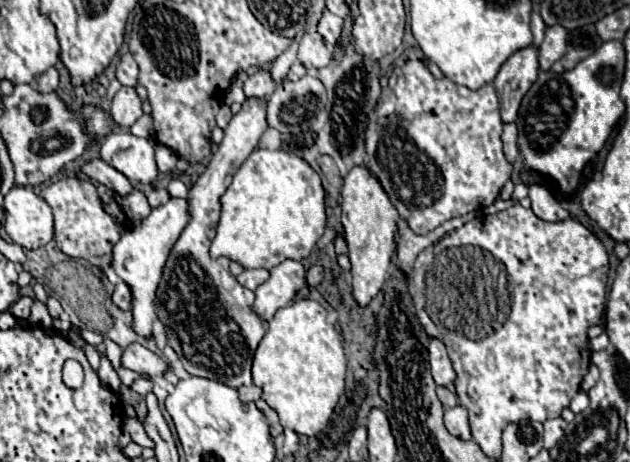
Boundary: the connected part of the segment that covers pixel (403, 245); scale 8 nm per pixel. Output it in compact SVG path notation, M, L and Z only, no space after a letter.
M475 212L468 213L464 217L453 218L444 222L435 230L428 232L428 234L414 234L410 228L402 226L402 230L398 230L398 236L396 236L396 244L398 244L398 266L400 266L400 270L404 270L404 274L410 276L412 264L414 264L416 256L424 248L432 246L436 240L440 240L445 234L462 227L466 222L474 218L476 218Z

